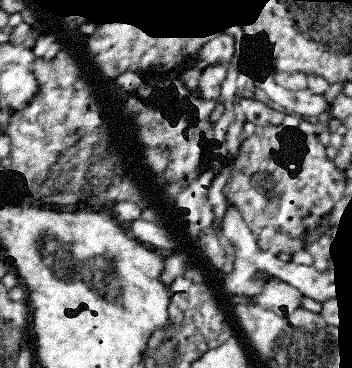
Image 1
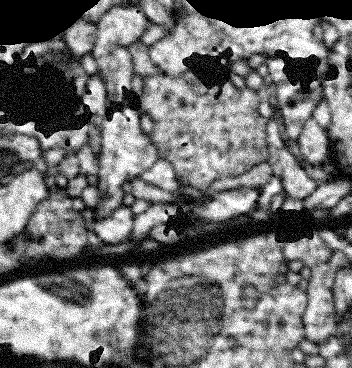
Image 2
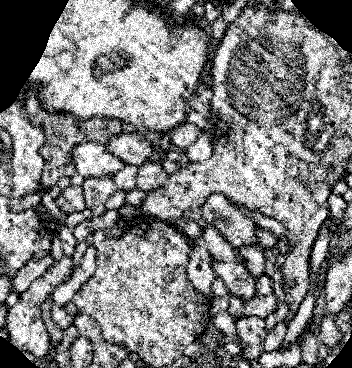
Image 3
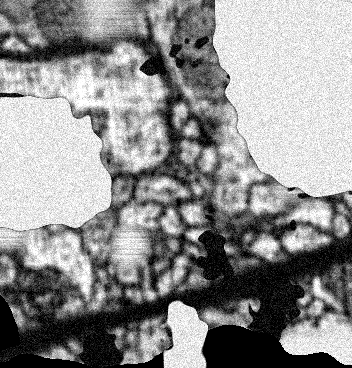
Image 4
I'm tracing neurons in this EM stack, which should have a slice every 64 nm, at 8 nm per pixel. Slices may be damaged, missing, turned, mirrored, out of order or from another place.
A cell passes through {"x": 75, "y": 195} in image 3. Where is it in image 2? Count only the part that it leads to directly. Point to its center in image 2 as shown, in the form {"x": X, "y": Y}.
{"x": 71, "y": 165}

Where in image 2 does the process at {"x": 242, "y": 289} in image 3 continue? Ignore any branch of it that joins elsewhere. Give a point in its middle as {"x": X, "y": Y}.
{"x": 238, "y": 201}

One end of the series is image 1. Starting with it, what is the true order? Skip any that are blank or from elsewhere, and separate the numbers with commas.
1, 2, 4, 3

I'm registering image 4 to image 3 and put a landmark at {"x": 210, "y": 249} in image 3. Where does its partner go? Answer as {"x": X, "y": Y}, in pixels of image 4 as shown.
{"x": 279, "y": 237}

